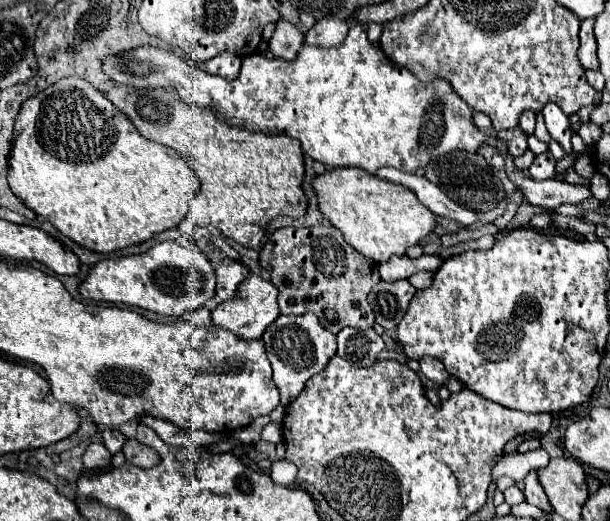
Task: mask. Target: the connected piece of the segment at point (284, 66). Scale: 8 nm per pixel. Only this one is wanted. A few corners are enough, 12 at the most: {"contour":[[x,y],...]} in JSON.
{"contour":[[350,24],[224,80],[154,46],[114,84],[174,88],[330,168],[416,174],[490,136]]}

